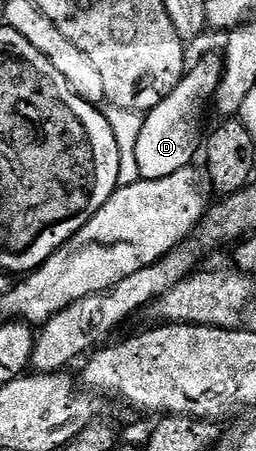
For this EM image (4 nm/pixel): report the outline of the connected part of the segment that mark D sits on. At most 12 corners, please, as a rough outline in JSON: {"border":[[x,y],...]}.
{"border":[[209,52],[142,121],[142,179],[192,165],[224,55]]}

